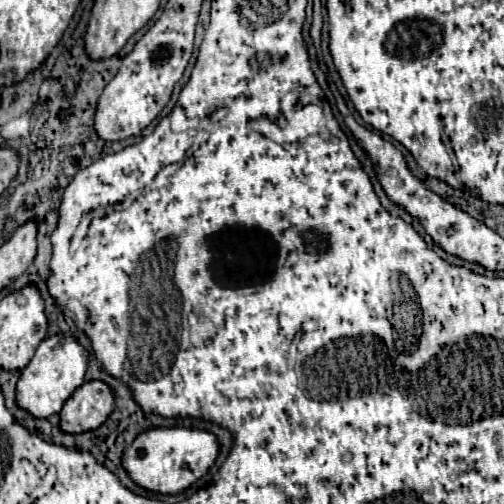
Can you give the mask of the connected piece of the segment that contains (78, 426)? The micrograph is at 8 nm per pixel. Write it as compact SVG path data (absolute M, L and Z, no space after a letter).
M102 380L84 382L64 404L60 412L60 428L64 432L86 432L106 422L114 410L114 394Z

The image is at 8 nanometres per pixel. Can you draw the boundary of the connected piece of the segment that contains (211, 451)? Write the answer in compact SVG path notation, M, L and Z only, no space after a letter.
M152 428L138 434L132 446L124 452L122 466L128 474L146 490L162 492L162 494L178 494L202 478L218 456L218 438L202 428Z

